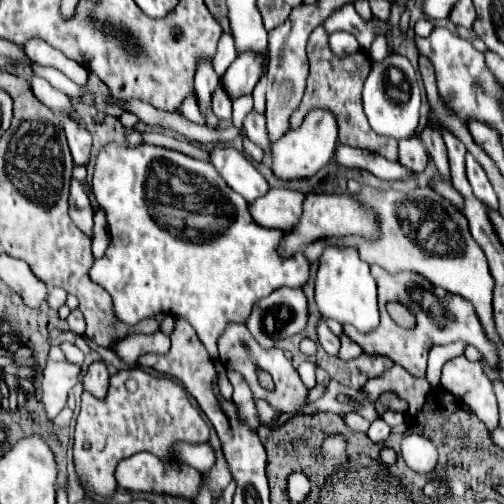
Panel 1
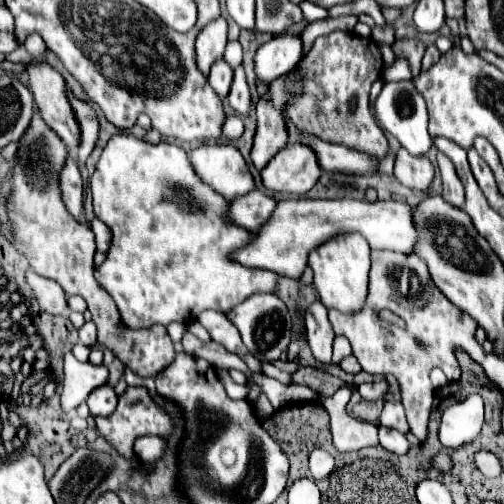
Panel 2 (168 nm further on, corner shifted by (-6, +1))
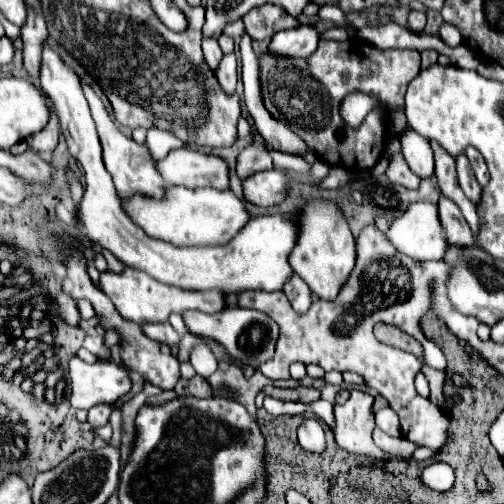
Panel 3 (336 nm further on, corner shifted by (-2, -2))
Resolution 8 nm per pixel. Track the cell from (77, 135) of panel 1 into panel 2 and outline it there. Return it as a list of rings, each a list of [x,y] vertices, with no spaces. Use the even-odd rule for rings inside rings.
[[[30,61],[28,63],[28,87],[34,93],[36,107],[42,121],[50,125],[62,143],[76,151],[80,131],[76,117],[64,93],[64,77],[48,61]]]

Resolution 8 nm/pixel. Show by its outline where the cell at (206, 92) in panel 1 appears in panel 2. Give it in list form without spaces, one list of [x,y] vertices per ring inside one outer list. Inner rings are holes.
[[[218,17],[206,25],[198,39],[196,39],[196,55],[198,55],[198,67],[202,73],[210,73],[210,65],[224,55],[226,47],[226,31],[228,23],[224,17]]]

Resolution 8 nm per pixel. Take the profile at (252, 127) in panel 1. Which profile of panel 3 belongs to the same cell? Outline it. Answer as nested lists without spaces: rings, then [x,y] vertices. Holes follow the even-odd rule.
[[[226,54],[218,66],[216,78],[222,86],[222,90],[226,94],[234,94],[236,90],[236,82],[238,82],[238,74],[236,74],[236,56],[234,54]]]

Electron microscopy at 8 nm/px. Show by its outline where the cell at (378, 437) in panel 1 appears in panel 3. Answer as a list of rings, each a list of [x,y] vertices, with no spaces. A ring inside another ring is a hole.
[[[380,428],[374,430],[374,442],[376,442],[376,446],[380,450],[384,450],[390,458],[396,458],[396,460],[408,460],[412,456],[412,452],[416,450],[414,444],[406,442],[406,438],[402,438],[402,436],[398,436],[398,438],[388,436]]]

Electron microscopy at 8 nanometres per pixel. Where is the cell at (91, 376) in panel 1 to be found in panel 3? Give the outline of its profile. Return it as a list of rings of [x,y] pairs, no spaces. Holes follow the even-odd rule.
[[[96,404],[94,408],[88,410],[88,424],[90,426],[104,426],[104,424],[108,424],[110,412],[112,412],[110,404]]]

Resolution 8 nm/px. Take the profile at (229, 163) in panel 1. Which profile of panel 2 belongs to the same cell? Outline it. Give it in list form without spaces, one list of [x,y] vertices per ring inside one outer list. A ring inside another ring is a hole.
[[[202,145],[188,153],[194,173],[226,201],[254,189],[252,175],[234,145]]]

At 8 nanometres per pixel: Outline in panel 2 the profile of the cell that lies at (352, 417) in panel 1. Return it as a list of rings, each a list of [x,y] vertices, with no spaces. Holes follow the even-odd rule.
[[[348,388],[338,389],[332,396],[320,397],[320,403],[330,417],[332,437],[338,451],[360,451],[364,447],[378,445],[378,427],[366,421],[358,421],[346,413],[351,398]]]

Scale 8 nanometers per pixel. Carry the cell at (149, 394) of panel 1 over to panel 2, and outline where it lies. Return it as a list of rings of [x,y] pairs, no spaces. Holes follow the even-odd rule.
[[[128,387],[128,391],[120,397],[118,401],[118,407],[114,411],[114,415],[108,415],[108,417],[96,417],[96,427],[98,431],[110,441],[116,445],[116,449],[124,455],[124,457],[134,457],[134,451],[132,451],[132,445],[134,445],[134,439],[140,437],[140,435],[168,435],[172,431],[172,419],[170,415],[166,415],[160,407],[154,405],[154,401],[150,399],[148,391],[146,389],[140,389],[140,387]]]

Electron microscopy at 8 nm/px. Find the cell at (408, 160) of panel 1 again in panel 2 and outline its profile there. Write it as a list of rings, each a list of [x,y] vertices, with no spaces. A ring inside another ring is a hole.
[[[398,149],[394,177],[410,189],[426,191],[434,177],[434,167],[428,161],[428,157],[414,157],[414,155],[406,153],[406,149]]]

